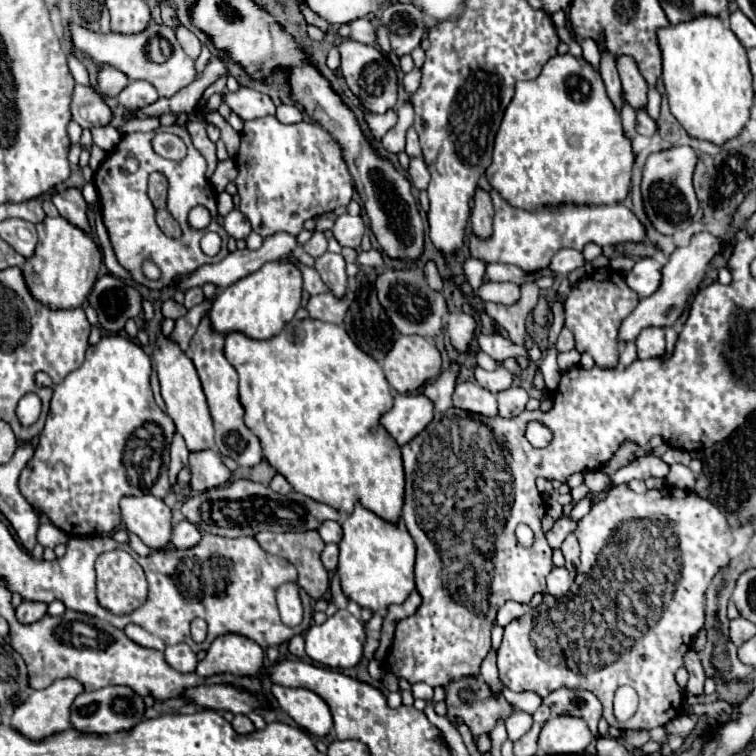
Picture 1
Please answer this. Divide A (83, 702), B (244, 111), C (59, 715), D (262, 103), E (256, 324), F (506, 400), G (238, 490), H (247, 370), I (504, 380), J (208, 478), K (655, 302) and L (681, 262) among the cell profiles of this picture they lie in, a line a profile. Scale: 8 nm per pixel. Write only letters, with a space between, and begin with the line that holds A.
A
B D
C
E
F
G
H
I
J
K L

